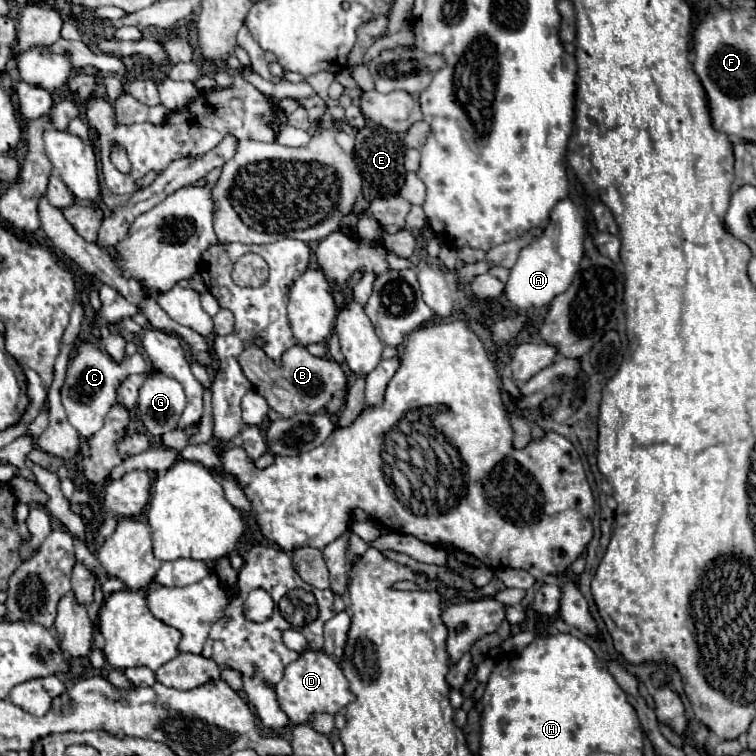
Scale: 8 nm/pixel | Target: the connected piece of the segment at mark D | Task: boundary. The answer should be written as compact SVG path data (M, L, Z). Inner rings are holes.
M304 651L298 661L290 663L286 667L284 679L276 685L276 695L280 701L280 707L288 713L290 721L294 725L308 723L312 713L338 713L342 711L348 703L354 701L354 693L348 687L348 681L338 667L338 663L326 655L324 651Z

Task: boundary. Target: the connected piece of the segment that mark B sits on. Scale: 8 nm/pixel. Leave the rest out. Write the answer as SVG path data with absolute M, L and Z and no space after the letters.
M248 345L240 353L240 367L248 381L254 385L254 391L262 395L268 405L280 413L280 417L288 419L298 411L304 413L318 413L326 407L326 403L332 399L332 395L346 387L346 373L344 369L328 357L316 357L310 355L306 347L294 345L284 351L280 363L274 363L260 345Z

